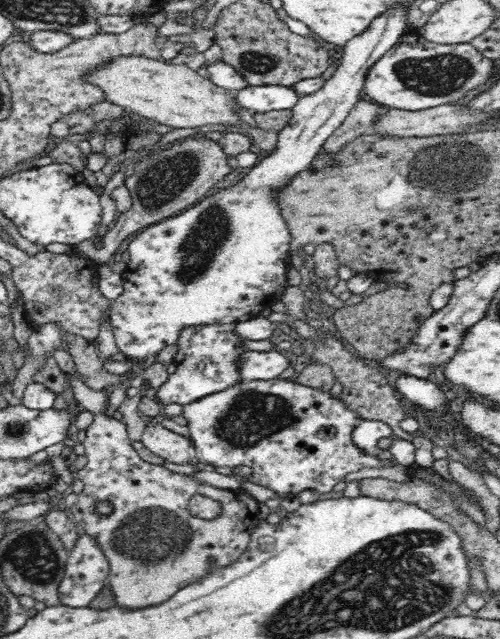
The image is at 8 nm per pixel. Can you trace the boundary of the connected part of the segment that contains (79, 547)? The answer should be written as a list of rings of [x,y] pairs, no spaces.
[[[82,532],[76,540],[76,545],[69,551],[65,574],[58,586],[60,603],[70,607],[86,607],[100,593],[104,581],[107,581],[108,569],[108,560],[95,538]]]

